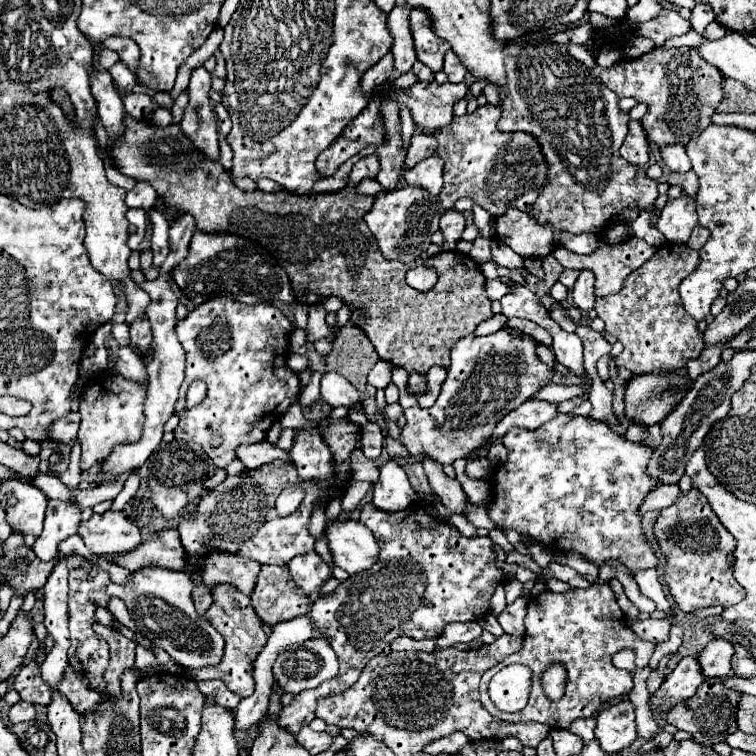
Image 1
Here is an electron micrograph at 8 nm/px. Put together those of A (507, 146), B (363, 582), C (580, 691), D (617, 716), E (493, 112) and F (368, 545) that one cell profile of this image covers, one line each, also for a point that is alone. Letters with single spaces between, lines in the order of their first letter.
A E
B
C
D
F

